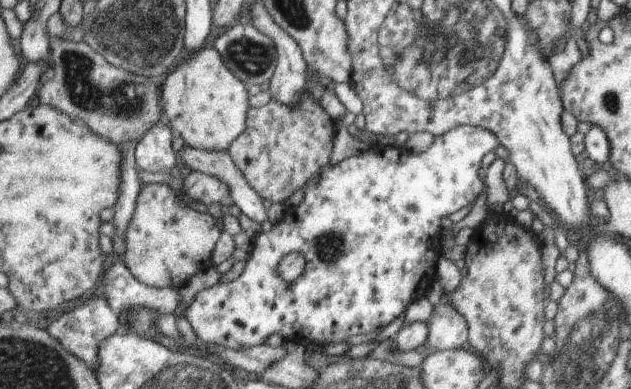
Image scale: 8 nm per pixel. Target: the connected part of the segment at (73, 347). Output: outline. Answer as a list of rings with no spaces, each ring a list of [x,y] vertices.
[[[105,296],[88,299],[84,305],[80,305],[69,312],[62,313],[46,328],[62,345],[88,366],[95,369],[99,362],[99,347],[106,338],[110,338],[116,332],[120,331],[120,319],[108,303]]]

